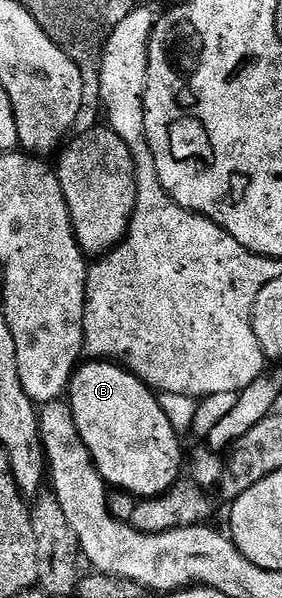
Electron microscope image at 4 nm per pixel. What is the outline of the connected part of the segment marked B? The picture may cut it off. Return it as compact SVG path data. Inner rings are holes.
M87 360L74 371L70 378L69 405L71 415L79 429L85 448L89 448L95 467L99 470L104 483L108 487L116 486L127 494L136 494L139 500L158 498L166 494L172 486L180 481L179 465L185 462L185 450L179 447L180 435L175 433L173 424L169 424L169 416L161 408L158 397L151 387L130 371L106 360Z

